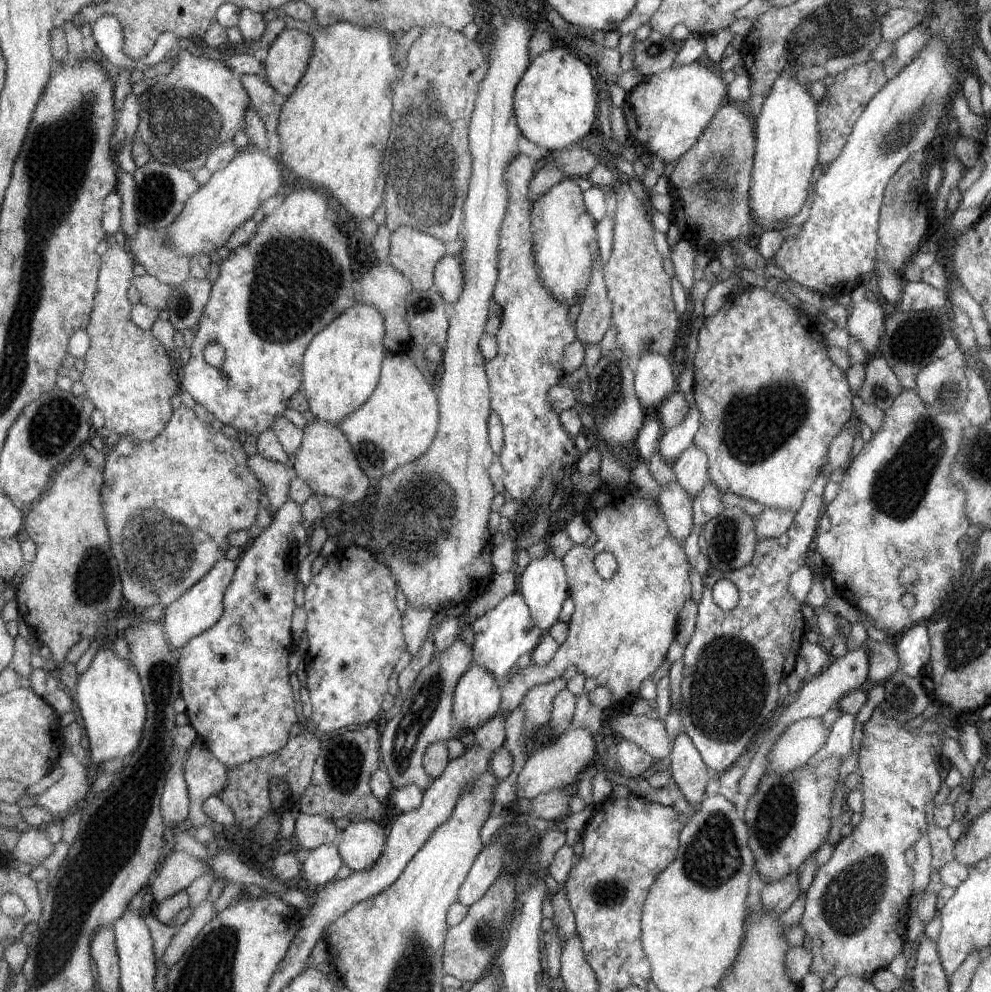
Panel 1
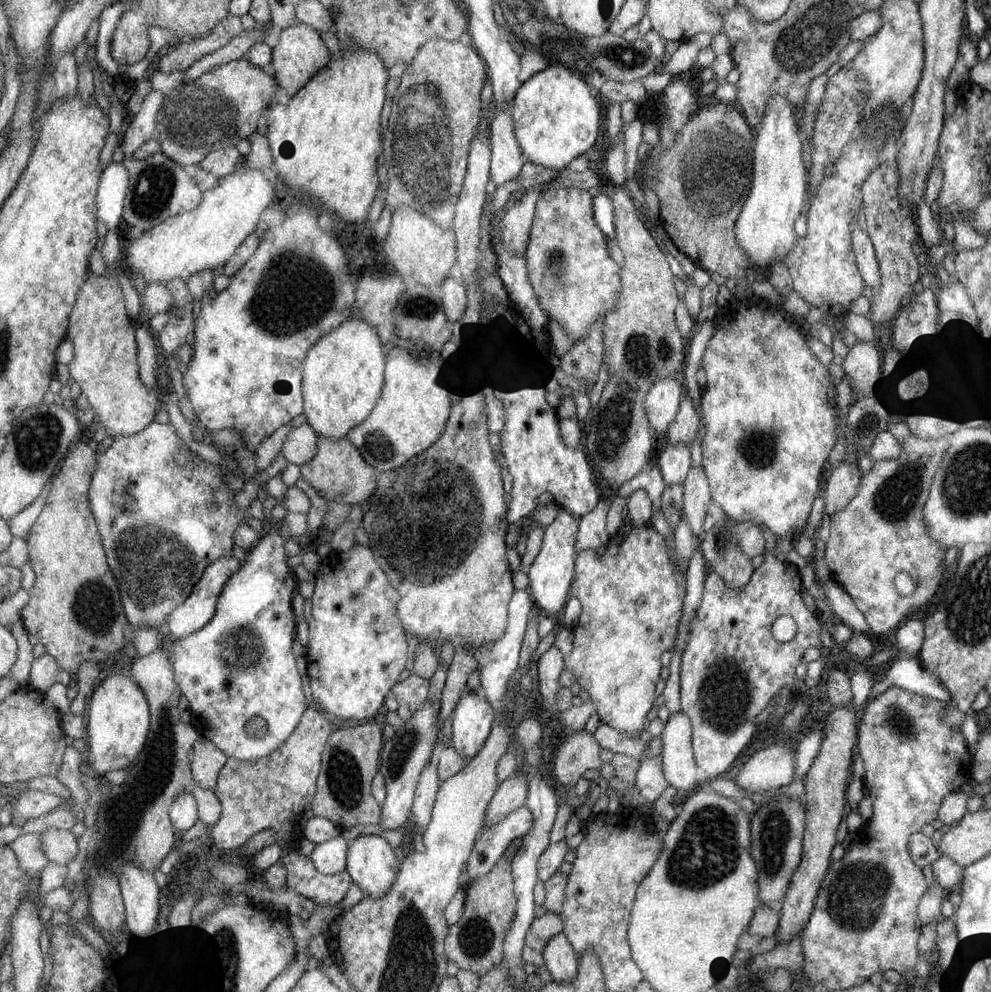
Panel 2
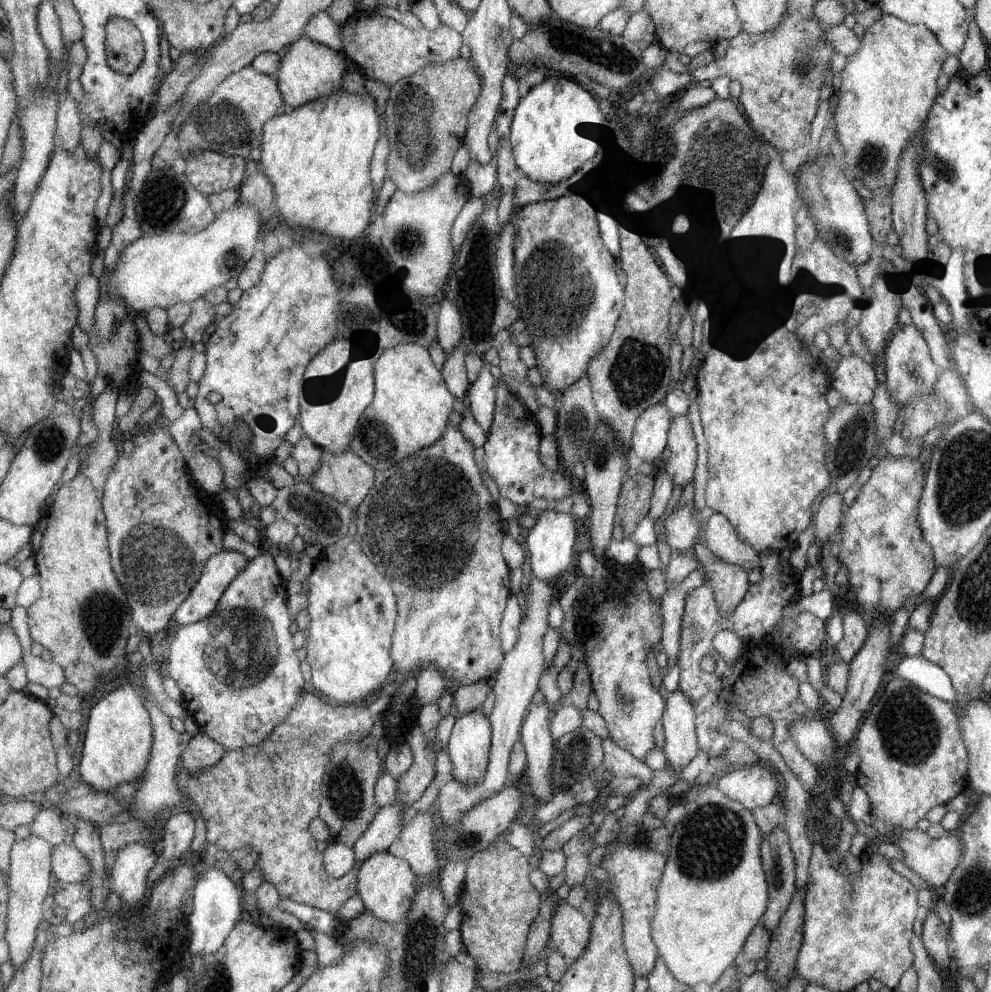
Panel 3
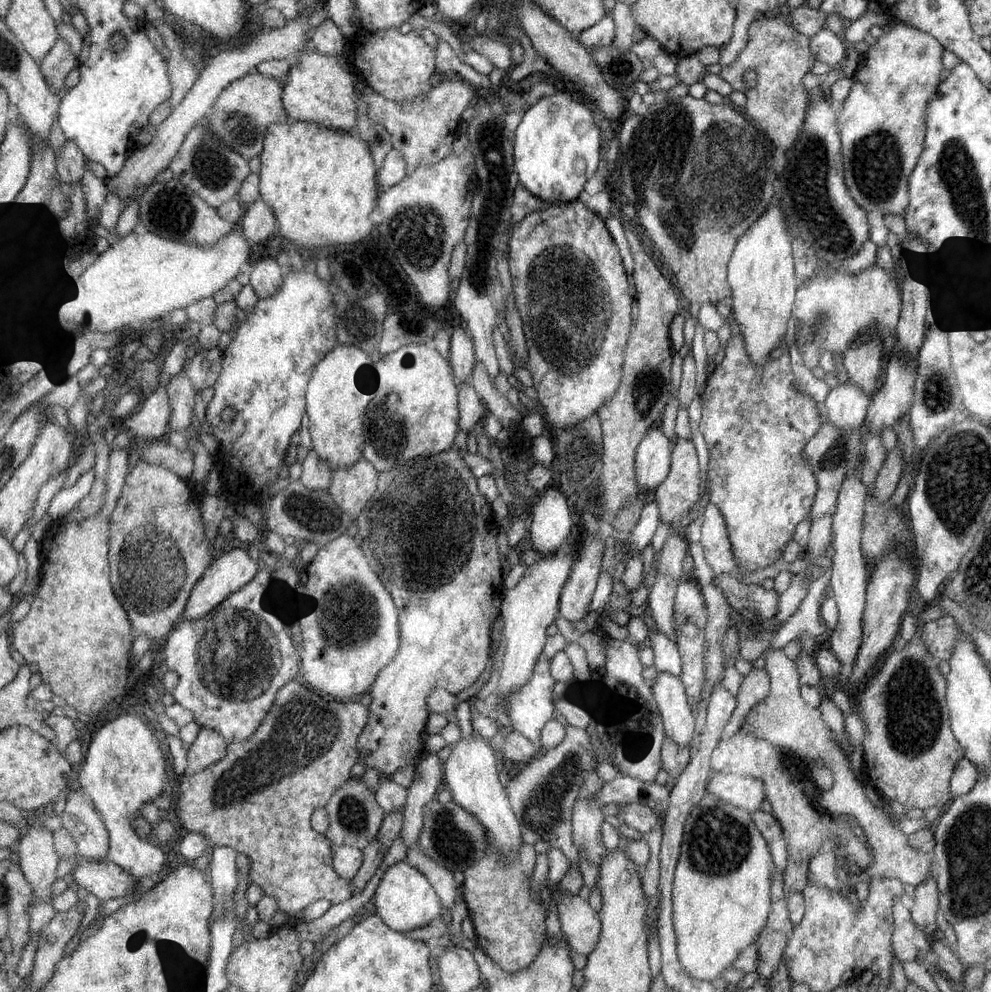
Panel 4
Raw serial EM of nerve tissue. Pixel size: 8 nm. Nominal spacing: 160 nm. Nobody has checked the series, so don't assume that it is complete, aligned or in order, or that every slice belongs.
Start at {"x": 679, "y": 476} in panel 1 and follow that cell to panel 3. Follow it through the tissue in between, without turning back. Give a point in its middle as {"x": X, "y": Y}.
{"x": 681, "y": 530}

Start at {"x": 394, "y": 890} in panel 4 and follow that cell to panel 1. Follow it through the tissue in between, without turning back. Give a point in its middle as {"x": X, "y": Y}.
{"x": 362, "y": 843}

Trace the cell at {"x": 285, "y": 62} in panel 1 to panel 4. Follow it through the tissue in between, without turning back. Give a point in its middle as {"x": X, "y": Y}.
{"x": 320, "y": 89}

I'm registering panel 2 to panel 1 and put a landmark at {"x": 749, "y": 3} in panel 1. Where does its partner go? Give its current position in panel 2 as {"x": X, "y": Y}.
{"x": 745, "y": 1}

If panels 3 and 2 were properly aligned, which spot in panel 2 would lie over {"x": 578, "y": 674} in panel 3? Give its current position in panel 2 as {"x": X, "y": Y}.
{"x": 578, "y": 678}

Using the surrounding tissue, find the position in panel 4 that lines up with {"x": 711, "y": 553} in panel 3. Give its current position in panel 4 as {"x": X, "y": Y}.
{"x": 708, "y": 550}

